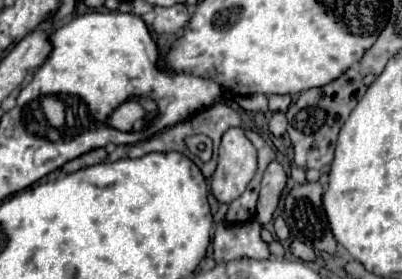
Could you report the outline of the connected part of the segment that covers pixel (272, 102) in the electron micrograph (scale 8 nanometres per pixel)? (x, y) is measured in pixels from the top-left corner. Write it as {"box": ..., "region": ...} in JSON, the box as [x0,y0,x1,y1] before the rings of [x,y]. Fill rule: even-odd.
{"box":[269,95,291,113],"region":[[[269,95],[269,111],[277,113],[277,111],[287,111],[291,97],[289,95]]]}

